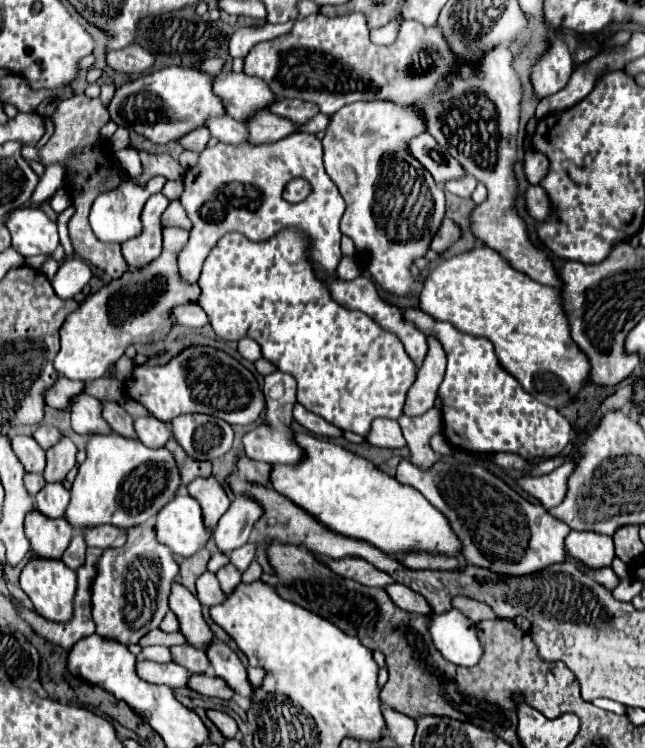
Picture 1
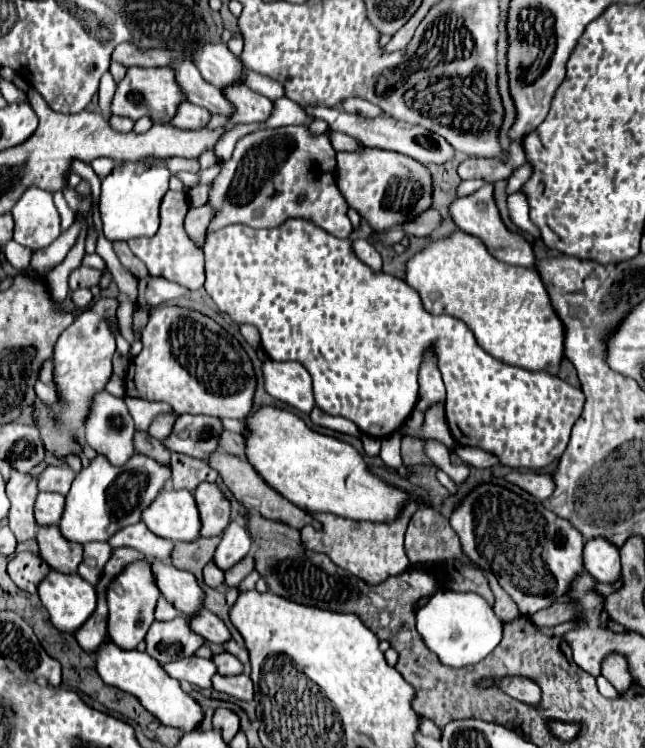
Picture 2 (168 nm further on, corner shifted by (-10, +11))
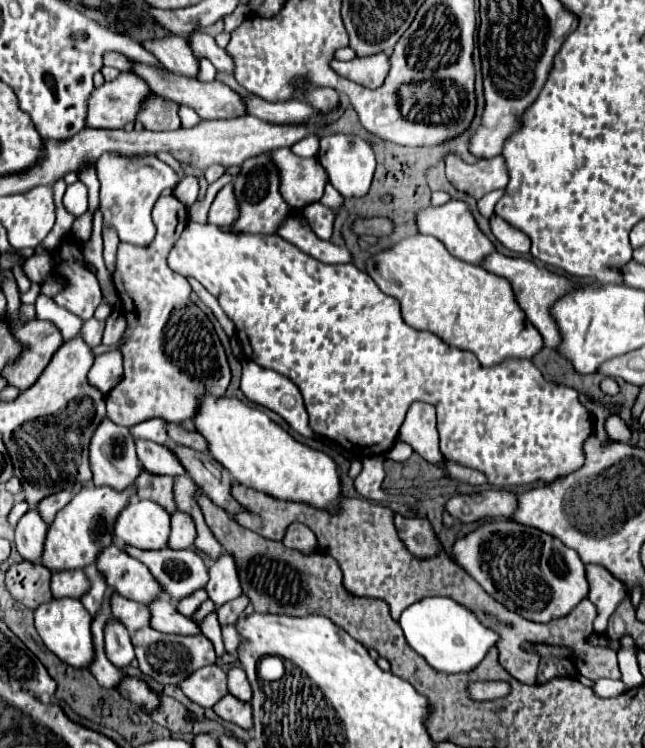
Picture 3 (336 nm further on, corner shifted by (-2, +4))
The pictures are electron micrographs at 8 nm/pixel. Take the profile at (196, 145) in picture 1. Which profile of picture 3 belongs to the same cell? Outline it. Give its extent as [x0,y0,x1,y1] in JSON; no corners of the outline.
[136,96,180,130]

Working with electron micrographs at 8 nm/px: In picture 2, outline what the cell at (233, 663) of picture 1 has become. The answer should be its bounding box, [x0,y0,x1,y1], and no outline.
[190,609,232,647]

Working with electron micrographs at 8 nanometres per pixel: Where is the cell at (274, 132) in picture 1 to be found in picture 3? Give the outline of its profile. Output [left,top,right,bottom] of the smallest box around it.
[130,62,246,120]

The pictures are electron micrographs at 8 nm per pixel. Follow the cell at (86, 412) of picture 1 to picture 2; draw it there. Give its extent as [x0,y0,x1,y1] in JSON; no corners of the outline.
[86,391,134,465]

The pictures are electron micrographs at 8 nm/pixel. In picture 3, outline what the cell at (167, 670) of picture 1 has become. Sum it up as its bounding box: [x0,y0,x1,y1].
[180,666,228,708]

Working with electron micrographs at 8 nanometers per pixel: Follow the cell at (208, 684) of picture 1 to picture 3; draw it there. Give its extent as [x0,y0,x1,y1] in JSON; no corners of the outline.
[214,696,252,730]

